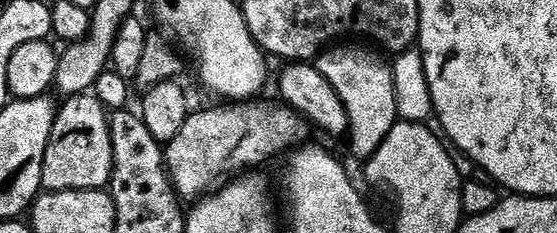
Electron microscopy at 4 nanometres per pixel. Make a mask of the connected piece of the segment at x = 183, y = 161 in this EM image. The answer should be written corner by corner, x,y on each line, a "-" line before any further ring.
238,101
233,105
210,107
207,111
195,110
184,121
180,133
165,144
166,171
179,200
197,204
225,187
228,177
245,172
242,171
245,167
258,167
265,159
281,151
297,149
309,140
306,138
312,132
311,124
297,111
285,105
273,107
258,102
262,101

